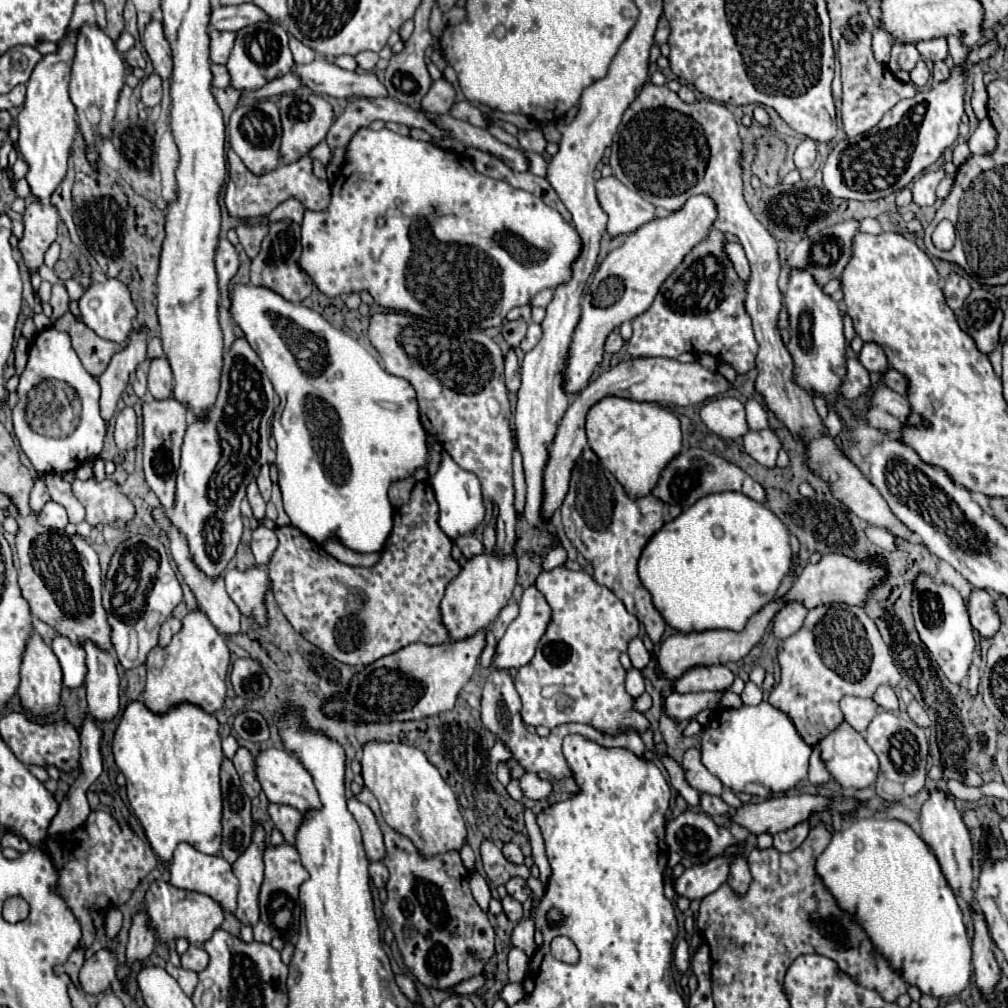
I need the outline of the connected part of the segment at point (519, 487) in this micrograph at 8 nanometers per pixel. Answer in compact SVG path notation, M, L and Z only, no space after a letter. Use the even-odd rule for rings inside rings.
M513 433L513 443L514 443L514 451L512 458L512 467L513 467L513 482L515 489L515 500L514 507L516 513L522 514L525 507L526 501L526 483L523 471L523 463L522 463L522 455L517 449L517 440L516 436Z

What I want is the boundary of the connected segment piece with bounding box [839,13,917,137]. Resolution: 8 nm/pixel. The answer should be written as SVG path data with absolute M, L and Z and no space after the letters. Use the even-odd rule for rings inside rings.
M859 13L855 19L851 19L851 23L847 25L841 41L839 41L839 61L841 61L841 79L843 79L843 105L841 105L841 121L843 121L843 129L847 133L847 137L855 137L855 135L861 135L861 133L867 133L869 129L873 129L881 117L901 99L905 97L913 97L917 91L915 91L915 85L911 83L901 83L885 65L877 63L875 57L873 57L873 51L871 51L871 29L873 29L873 19L869 13ZM853 23L859 23L863 27L863 31L859 35L851 33L849 31L849 25Z

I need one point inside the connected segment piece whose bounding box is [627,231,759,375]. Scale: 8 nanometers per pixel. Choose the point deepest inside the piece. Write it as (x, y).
(681, 319)

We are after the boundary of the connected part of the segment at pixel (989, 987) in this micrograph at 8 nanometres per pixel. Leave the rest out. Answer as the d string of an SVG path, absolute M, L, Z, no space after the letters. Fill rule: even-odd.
M971 911L975 939L973 939L973 981L981 995L995 995L995 983L999 983L1001 971L999 965L989 951L989 931L983 919L983 913Z

